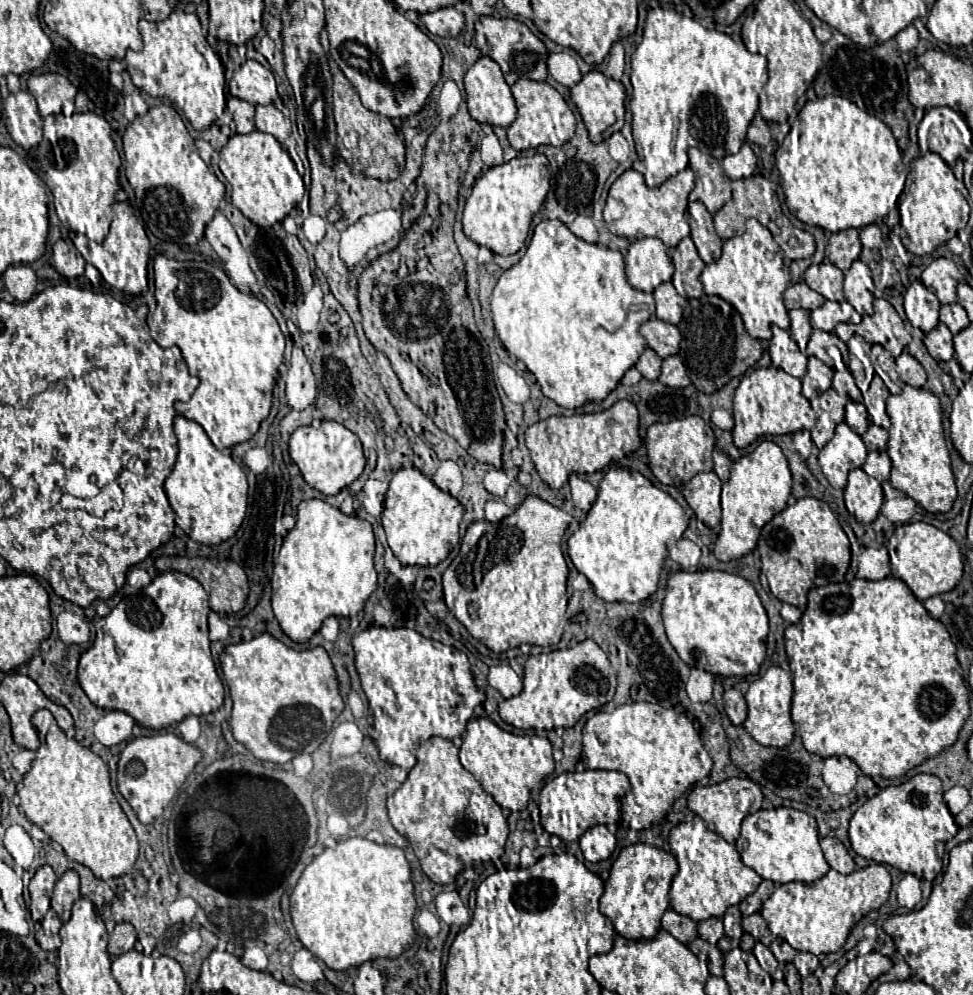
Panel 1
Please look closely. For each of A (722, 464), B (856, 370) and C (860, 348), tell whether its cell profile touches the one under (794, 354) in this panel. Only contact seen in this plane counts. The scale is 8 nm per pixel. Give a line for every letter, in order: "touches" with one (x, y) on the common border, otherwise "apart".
A: apart
B: apart
C: apart

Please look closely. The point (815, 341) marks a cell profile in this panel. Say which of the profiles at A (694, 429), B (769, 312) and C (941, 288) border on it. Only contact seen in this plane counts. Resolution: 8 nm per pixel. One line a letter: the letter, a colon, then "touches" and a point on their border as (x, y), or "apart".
A: apart
B: apart
C: apart

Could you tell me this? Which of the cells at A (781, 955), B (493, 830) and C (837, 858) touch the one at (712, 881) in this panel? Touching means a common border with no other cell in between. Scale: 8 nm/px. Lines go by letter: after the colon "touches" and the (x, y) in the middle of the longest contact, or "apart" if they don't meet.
A: apart
B: apart
C: apart

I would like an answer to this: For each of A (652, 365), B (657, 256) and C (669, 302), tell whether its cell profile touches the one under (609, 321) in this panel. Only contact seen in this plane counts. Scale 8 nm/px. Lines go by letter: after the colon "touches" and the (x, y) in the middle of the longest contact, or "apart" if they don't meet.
A: touches (640, 355)
B: touches (629, 282)
C: touches (654, 302)

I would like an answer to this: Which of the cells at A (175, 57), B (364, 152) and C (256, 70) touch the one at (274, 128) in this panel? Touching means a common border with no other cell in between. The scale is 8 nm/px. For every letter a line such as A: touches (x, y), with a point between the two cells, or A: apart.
A: apart
B: apart
C: touches (266, 104)

